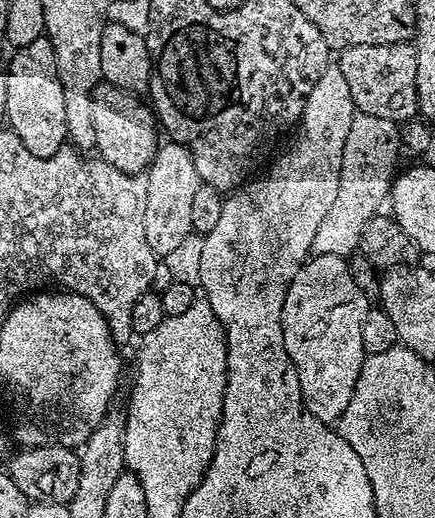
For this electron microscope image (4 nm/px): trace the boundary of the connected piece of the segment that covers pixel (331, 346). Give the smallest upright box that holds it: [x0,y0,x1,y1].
[282,255,372,426]

